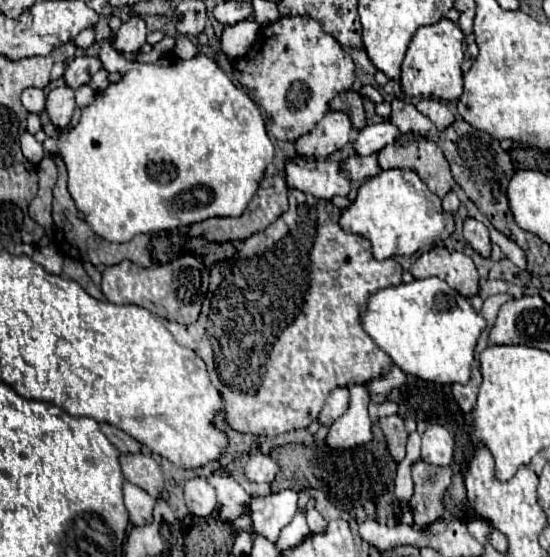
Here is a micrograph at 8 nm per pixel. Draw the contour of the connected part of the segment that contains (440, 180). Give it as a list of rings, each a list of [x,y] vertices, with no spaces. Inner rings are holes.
[[[414,135],[410,139],[398,139],[378,153],[382,169],[412,169],[430,187],[432,193],[444,197],[452,187],[454,179],[450,165],[436,143]]]

